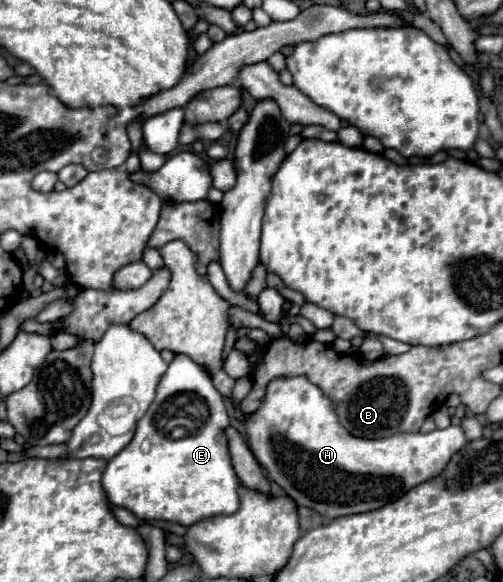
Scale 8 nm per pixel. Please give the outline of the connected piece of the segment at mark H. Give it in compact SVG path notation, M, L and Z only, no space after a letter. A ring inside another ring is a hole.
M304 376L272 380L260 410L254 412L252 420L244 420L244 424L248 430L250 450L268 470L270 478L280 484L280 488L290 498L294 498L298 506L306 506L326 520L378 510L380 506L402 498L412 486L428 482L428 478L436 478L436 474L440 474L440 470L444 470L444 466L450 462L452 454L460 452L468 444L462 426L448 426L428 434L394 434L390 438L378 440L356 438L338 422L332 404L322 394L322 390L310 384Z

